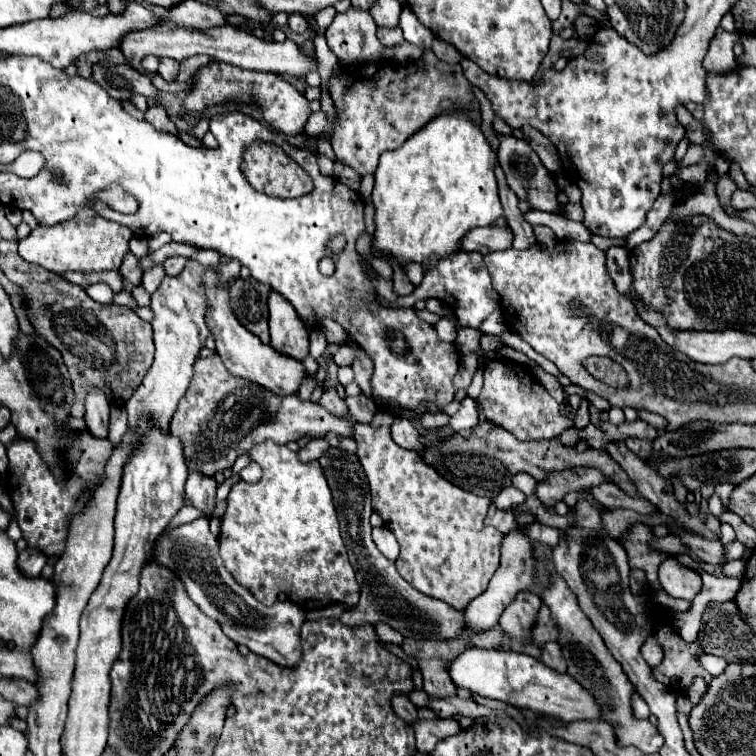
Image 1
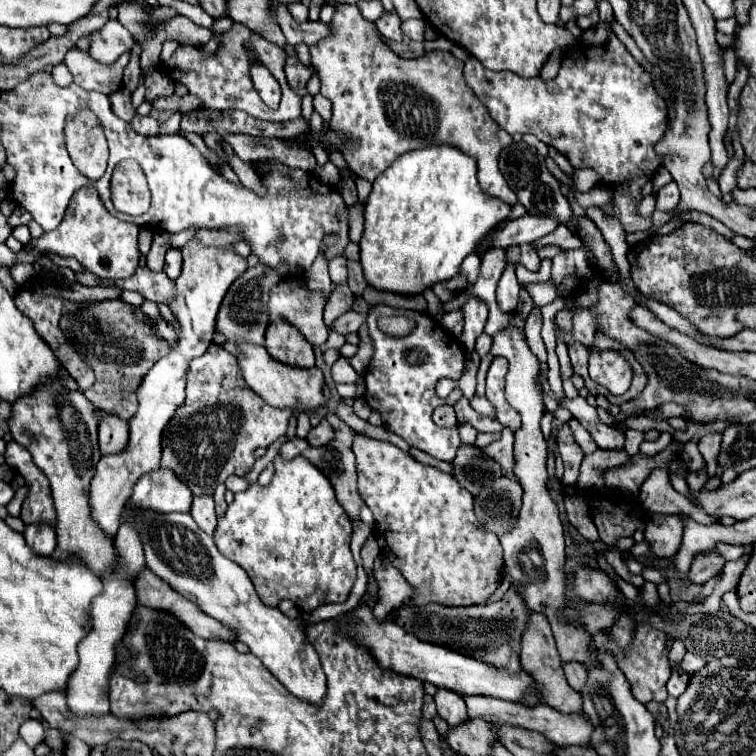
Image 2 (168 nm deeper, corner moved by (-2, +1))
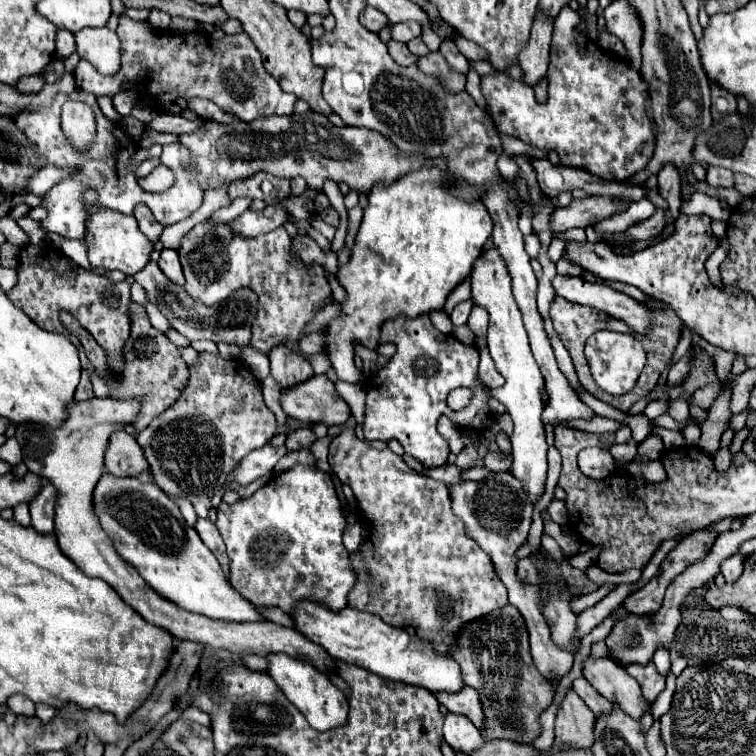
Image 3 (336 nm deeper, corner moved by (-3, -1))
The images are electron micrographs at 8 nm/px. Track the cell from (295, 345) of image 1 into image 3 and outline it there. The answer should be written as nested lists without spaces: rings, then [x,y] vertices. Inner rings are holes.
[[[284,345],[274,347],[270,351],[270,367],[272,367],[272,377],[276,379],[280,389],[290,389],[294,385],[300,385],[314,375],[308,359],[290,351]]]

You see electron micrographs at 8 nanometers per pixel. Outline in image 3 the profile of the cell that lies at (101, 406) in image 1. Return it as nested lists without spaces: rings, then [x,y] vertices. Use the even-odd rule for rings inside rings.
[[[126,431],[112,435],[106,449],[106,469],[116,477],[136,477],[148,471],[148,461],[134,435],[128,435]]]

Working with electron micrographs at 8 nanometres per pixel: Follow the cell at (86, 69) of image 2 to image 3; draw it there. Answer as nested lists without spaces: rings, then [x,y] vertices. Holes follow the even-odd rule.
[[[122,15],[118,25],[118,37],[122,43],[120,71],[116,75],[102,75],[92,67],[92,63],[82,59],[74,71],[74,79],[80,89],[96,97],[114,97],[122,89],[133,90],[153,110],[172,105],[178,97],[184,101],[200,97],[216,103],[218,107],[230,111],[242,121],[252,121],[256,117],[270,115],[290,115],[294,111],[296,97],[292,93],[282,91],[274,77],[266,73],[260,53],[246,33],[224,35],[232,37],[230,51],[228,39],[210,41],[208,35],[204,35],[202,31],[160,31],[148,27],[148,23],[132,21],[128,15]],[[246,59],[252,61],[256,75],[246,73]]]

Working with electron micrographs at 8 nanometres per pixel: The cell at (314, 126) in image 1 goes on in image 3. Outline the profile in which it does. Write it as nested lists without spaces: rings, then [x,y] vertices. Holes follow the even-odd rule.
[[[158,115],[148,123],[148,129],[158,131],[158,133],[188,133],[188,131],[198,131],[204,127],[204,121],[188,121],[182,115]]]

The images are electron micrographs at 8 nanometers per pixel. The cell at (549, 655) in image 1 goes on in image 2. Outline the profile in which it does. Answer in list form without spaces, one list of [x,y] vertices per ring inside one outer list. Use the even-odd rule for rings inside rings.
[[[563,661],[563,671],[565,671],[565,677],[567,677],[567,683],[575,691],[581,691],[583,677],[587,677],[587,673],[583,673],[583,665],[579,665],[577,661]]]

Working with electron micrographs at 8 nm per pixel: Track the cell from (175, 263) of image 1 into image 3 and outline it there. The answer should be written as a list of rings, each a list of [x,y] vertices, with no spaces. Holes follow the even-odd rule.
[[[164,249],[160,253],[160,261],[158,261],[162,273],[176,285],[184,285],[184,275],[182,275],[182,267],[178,261],[178,253],[174,249]]]

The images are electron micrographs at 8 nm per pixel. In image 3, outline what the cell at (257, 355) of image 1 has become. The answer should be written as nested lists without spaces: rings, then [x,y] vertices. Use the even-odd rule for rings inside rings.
[[[314,375],[292,389],[284,389],[280,403],[288,417],[302,423],[324,423],[332,427],[344,425],[350,419],[348,403],[338,395],[334,383],[330,391],[330,379],[326,375]]]

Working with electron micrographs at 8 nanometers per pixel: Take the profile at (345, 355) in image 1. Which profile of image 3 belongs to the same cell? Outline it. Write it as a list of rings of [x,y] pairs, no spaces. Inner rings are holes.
[[[314,353],[312,357],[308,357],[314,373],[326,373],[330,369],[330,363],[328,363],[328,357],[324,353]]]

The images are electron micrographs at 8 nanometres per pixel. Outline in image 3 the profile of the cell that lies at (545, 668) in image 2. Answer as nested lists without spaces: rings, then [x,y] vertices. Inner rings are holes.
[[[568,689],[556,715],[556,737],[550,753],[590,749],[594,743],[594,725],[596,717],[592,715],[592,711],[588,711],[588,707],[584,707],[584,701],[572,689]]]

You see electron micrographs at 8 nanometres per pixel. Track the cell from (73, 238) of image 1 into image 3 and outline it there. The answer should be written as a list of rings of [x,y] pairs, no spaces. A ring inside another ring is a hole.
[[[88,189],[86,191],[86,199],[92,205],[88,211],[88,223],[86,223],[86,245],[88,245],[88,257],[90,257],[90,265],[92,267],[104,267],[104,269],[118,269],[124,275],[134,275],[136,271],[140,271],[148,261],[150,261],[150,253],[154,249],[152,241],[140,233],[138,223],[132,215],[124,215],[120,211],[112,211],[112,209],[104,209],[104,207],[96,207],[96,191]]]

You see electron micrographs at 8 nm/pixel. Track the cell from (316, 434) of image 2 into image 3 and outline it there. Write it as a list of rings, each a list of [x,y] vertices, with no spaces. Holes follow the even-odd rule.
[[[296,429],[292,433],[288,433],[286,437],[286,449],[288,451],[296,451],[302,447],[310,447],[310,443],[316,439],[316,435],[310,429]]]

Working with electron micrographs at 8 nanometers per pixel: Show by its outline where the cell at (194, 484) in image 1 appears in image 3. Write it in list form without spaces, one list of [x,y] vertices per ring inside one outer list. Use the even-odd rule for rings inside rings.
[[[198,519],[196,521],[196,527],[194,527],[200,535],[200,539],[204,541],[204,545],[216,555],[218,563],[222,565],[224,573],[226,573],[226,579],[230,575],[230,567],[228,567],[228,555],[226,555],[226,547],[224,547],[224,541],[216,529],[216,525],[210,521],[210,519]]]

